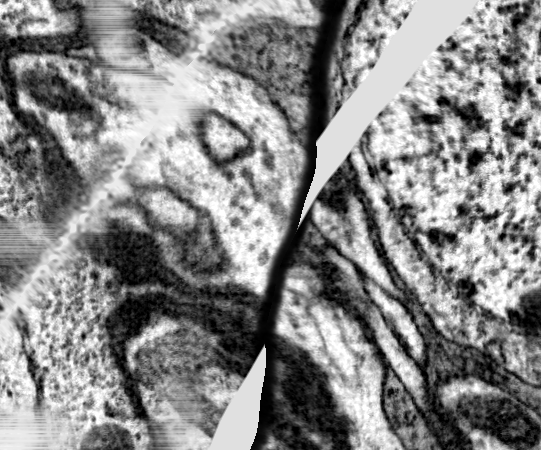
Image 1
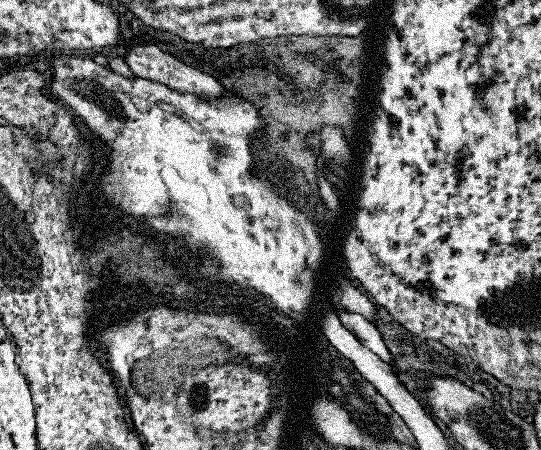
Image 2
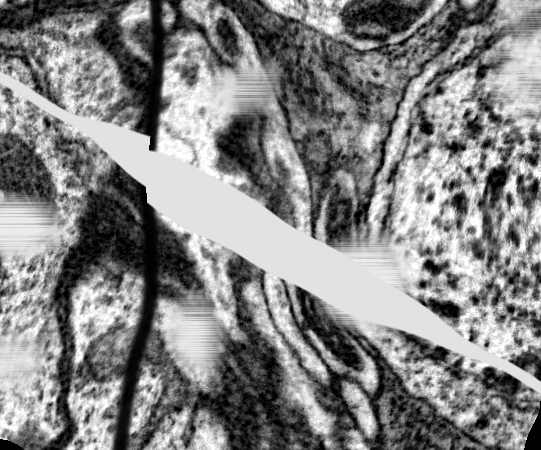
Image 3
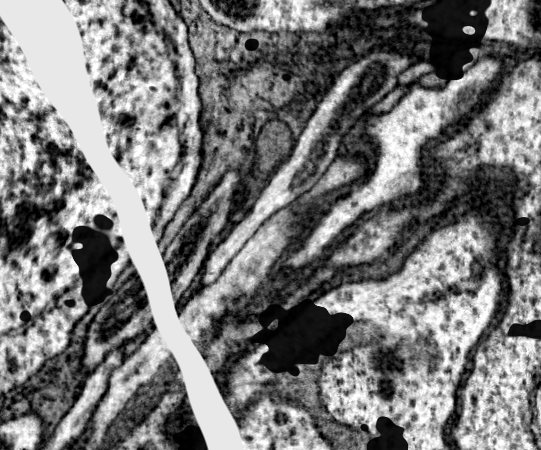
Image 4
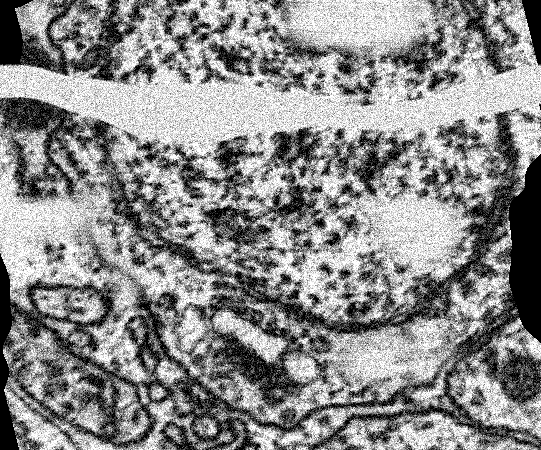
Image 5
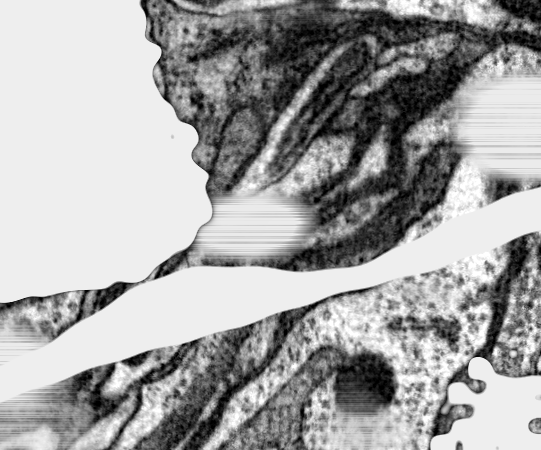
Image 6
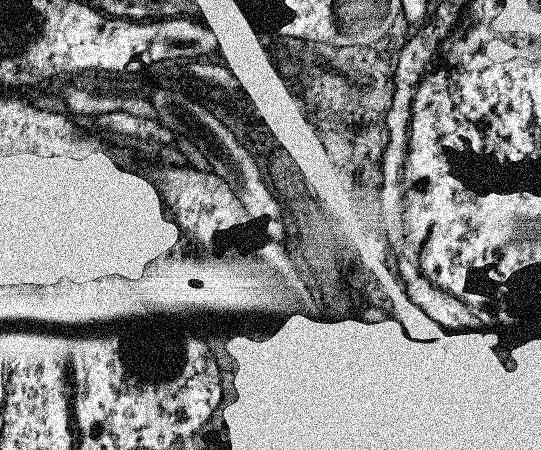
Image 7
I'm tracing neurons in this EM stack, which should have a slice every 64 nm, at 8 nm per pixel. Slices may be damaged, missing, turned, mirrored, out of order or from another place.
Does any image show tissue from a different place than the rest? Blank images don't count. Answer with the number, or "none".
5

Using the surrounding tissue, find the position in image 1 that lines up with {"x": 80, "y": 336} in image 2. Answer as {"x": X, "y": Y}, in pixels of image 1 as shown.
{"x": 90, "y": 319}

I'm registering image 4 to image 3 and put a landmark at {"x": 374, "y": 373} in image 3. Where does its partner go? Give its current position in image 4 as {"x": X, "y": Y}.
{"x": 99, "y": 327}

